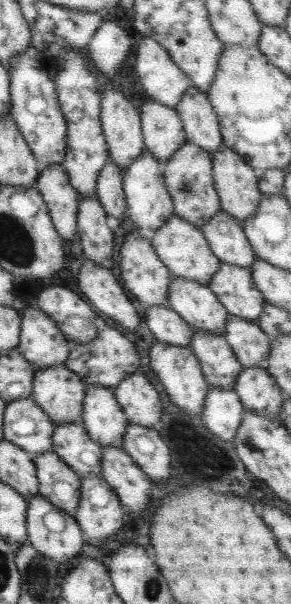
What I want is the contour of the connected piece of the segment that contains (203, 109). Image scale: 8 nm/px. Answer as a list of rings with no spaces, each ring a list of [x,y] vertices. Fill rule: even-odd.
[[[191,85],[175,108],[183,122],[186,141],[212,155],[223,144],[221,126],[206,93]]]

